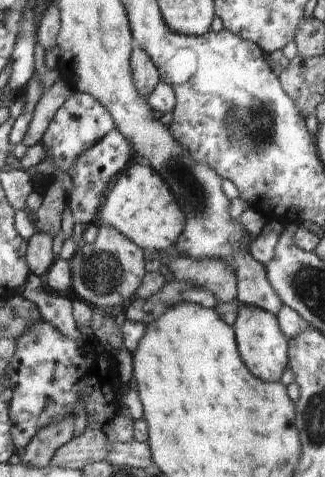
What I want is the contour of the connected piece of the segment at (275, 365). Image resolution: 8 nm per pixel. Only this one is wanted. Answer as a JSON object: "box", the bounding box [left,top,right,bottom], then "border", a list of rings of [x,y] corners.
{"box":[232,305,288,381],"border":[[[240,305],[232,327],[239,354],[251,374],[264,381],[279,381],[288,366],[288,338],[280,329],[277,317],[253,305]]]}

